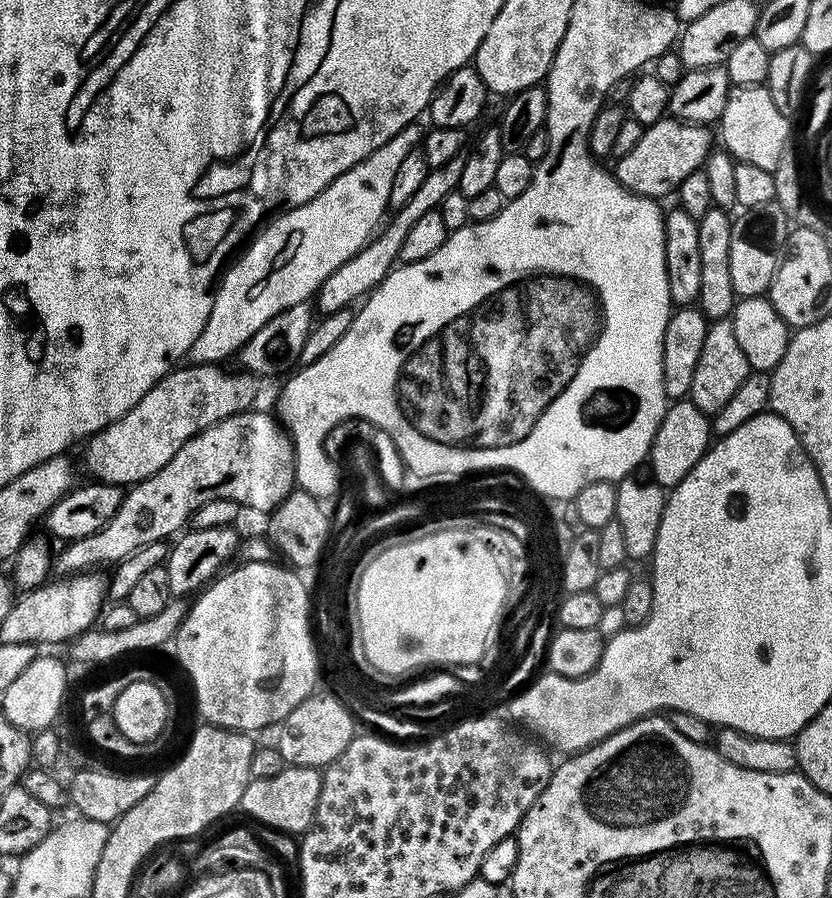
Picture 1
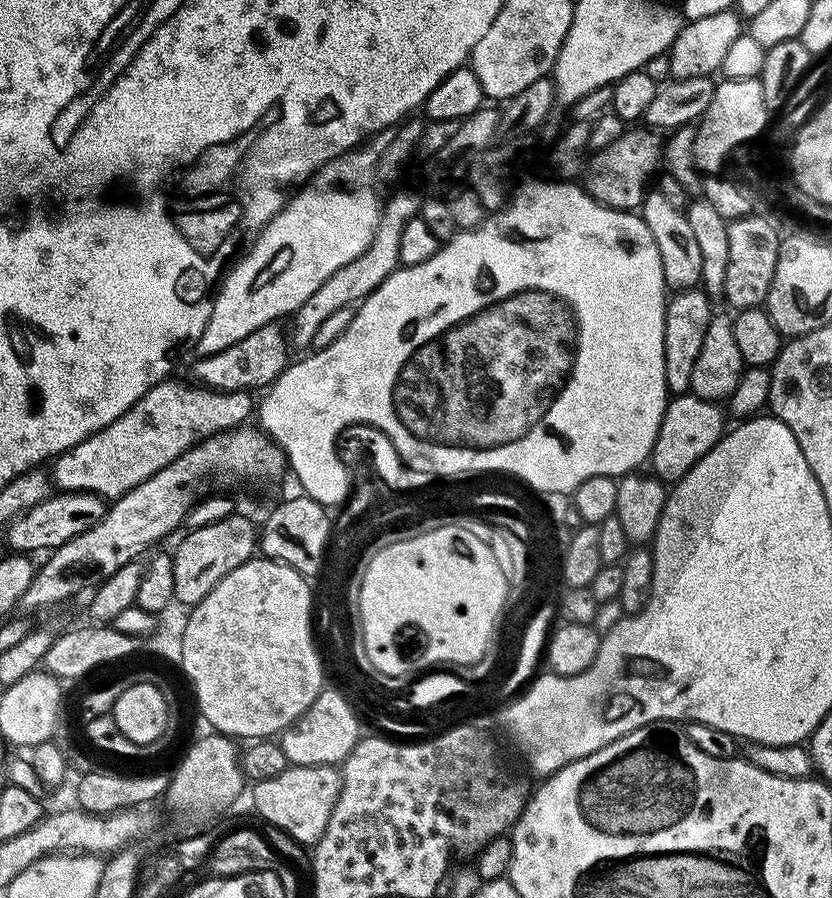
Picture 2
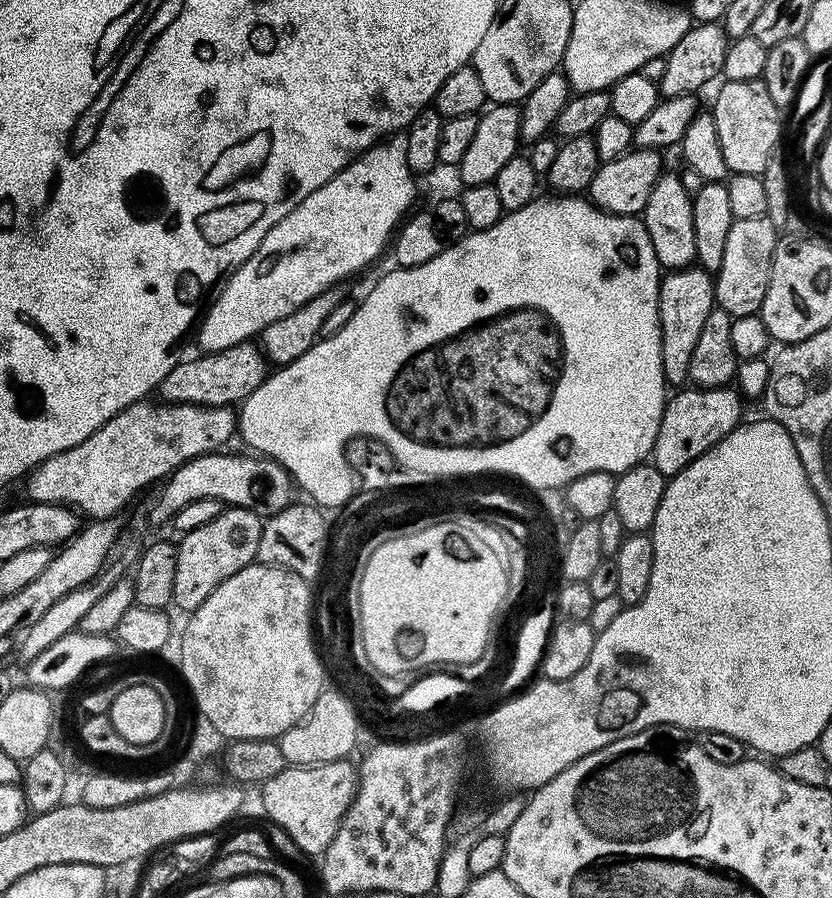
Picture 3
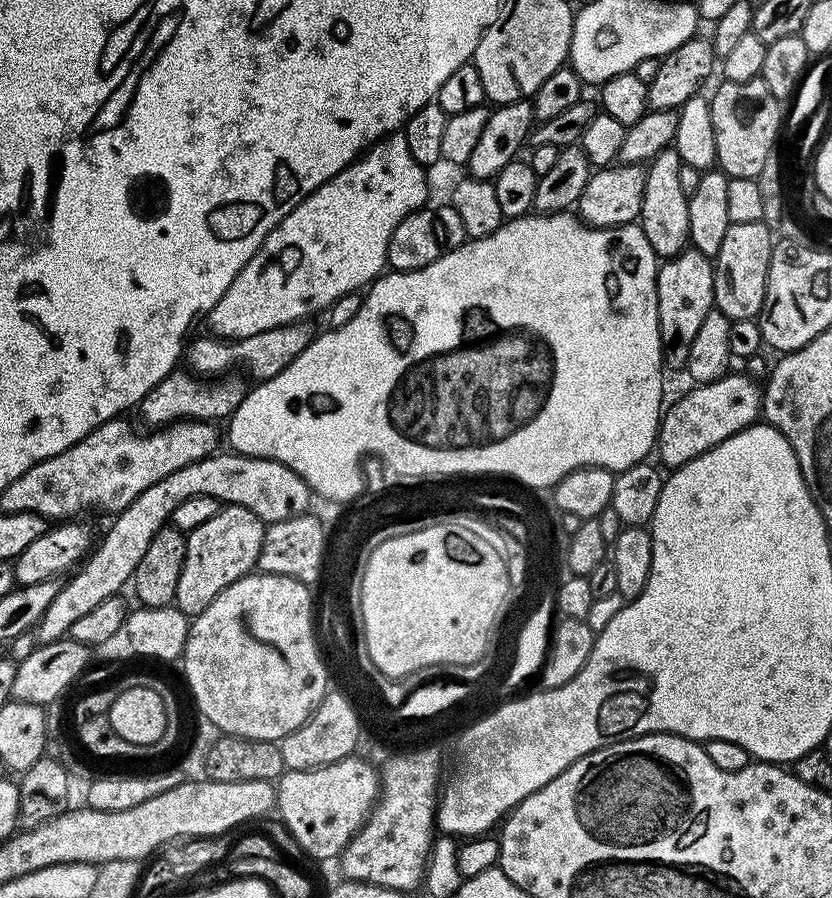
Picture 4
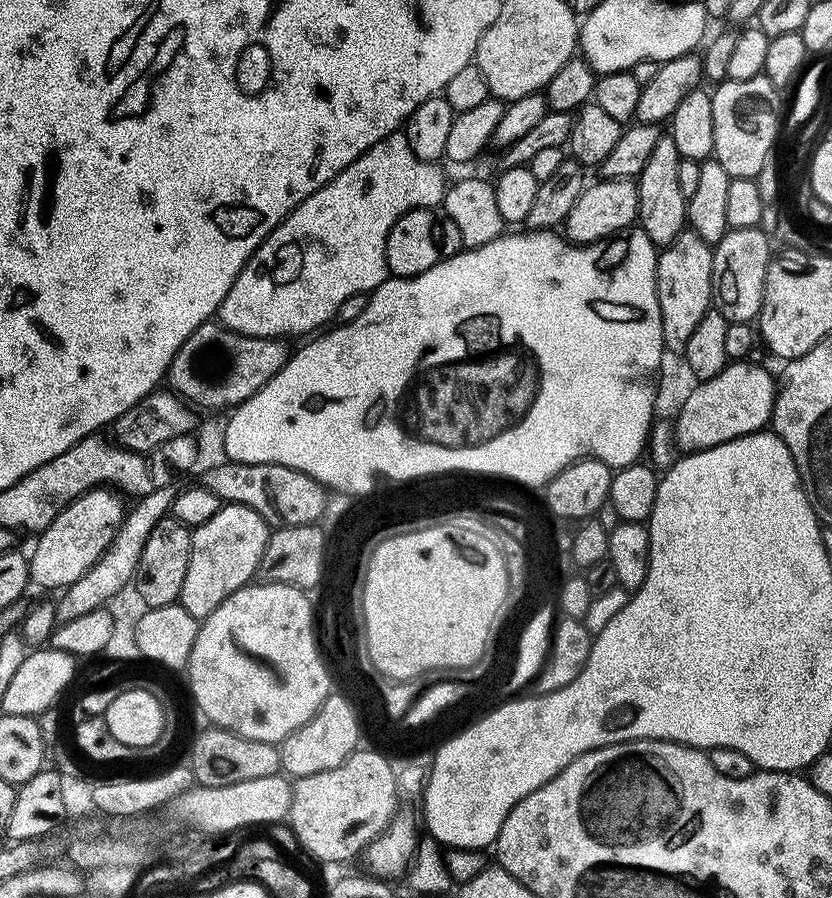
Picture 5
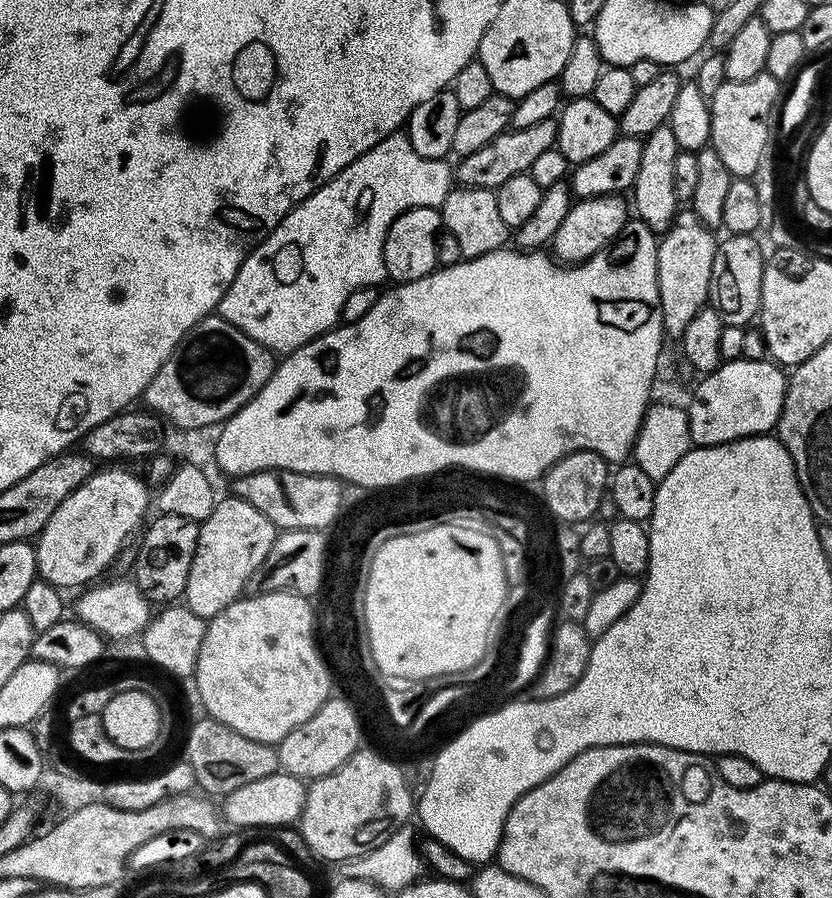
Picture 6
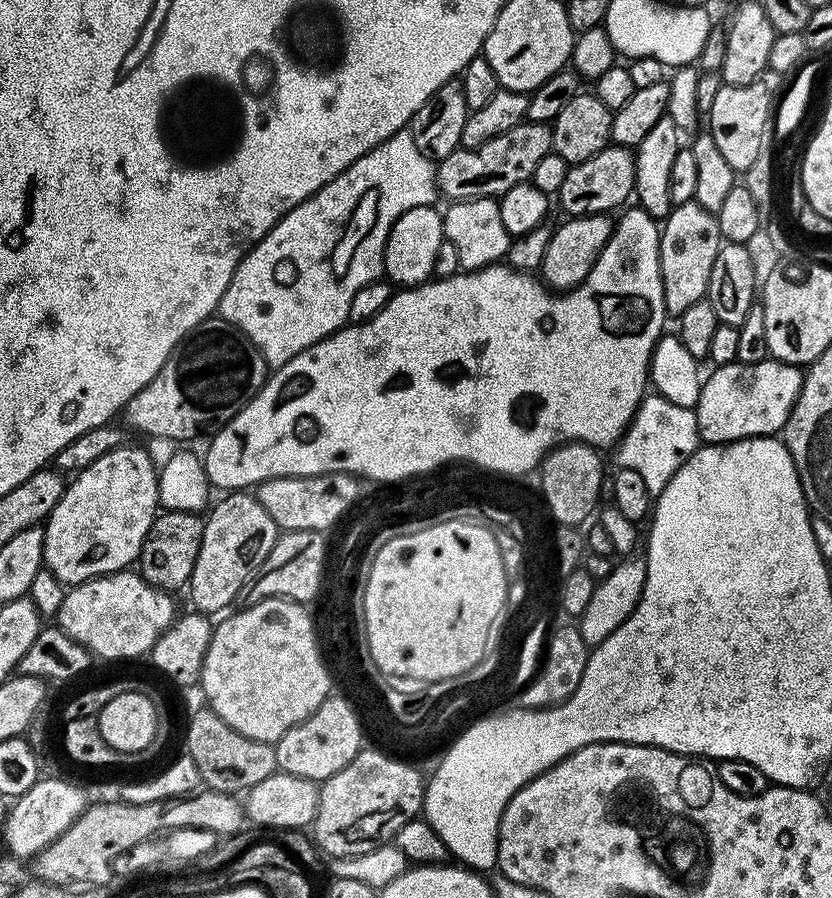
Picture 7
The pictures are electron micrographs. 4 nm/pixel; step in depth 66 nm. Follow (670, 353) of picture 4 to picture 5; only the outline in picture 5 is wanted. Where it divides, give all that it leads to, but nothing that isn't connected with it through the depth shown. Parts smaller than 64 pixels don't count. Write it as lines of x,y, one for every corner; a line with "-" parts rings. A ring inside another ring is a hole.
691,230
680,232
678,238
674,238
674,242
659,249
656,257
656,293
658,310
662,314
662,338
665,349
683,353
686,342
690,342
698,322
702,322
702,318
706,318
706,314
713,311
712,249
713,245
698,238
698,234

